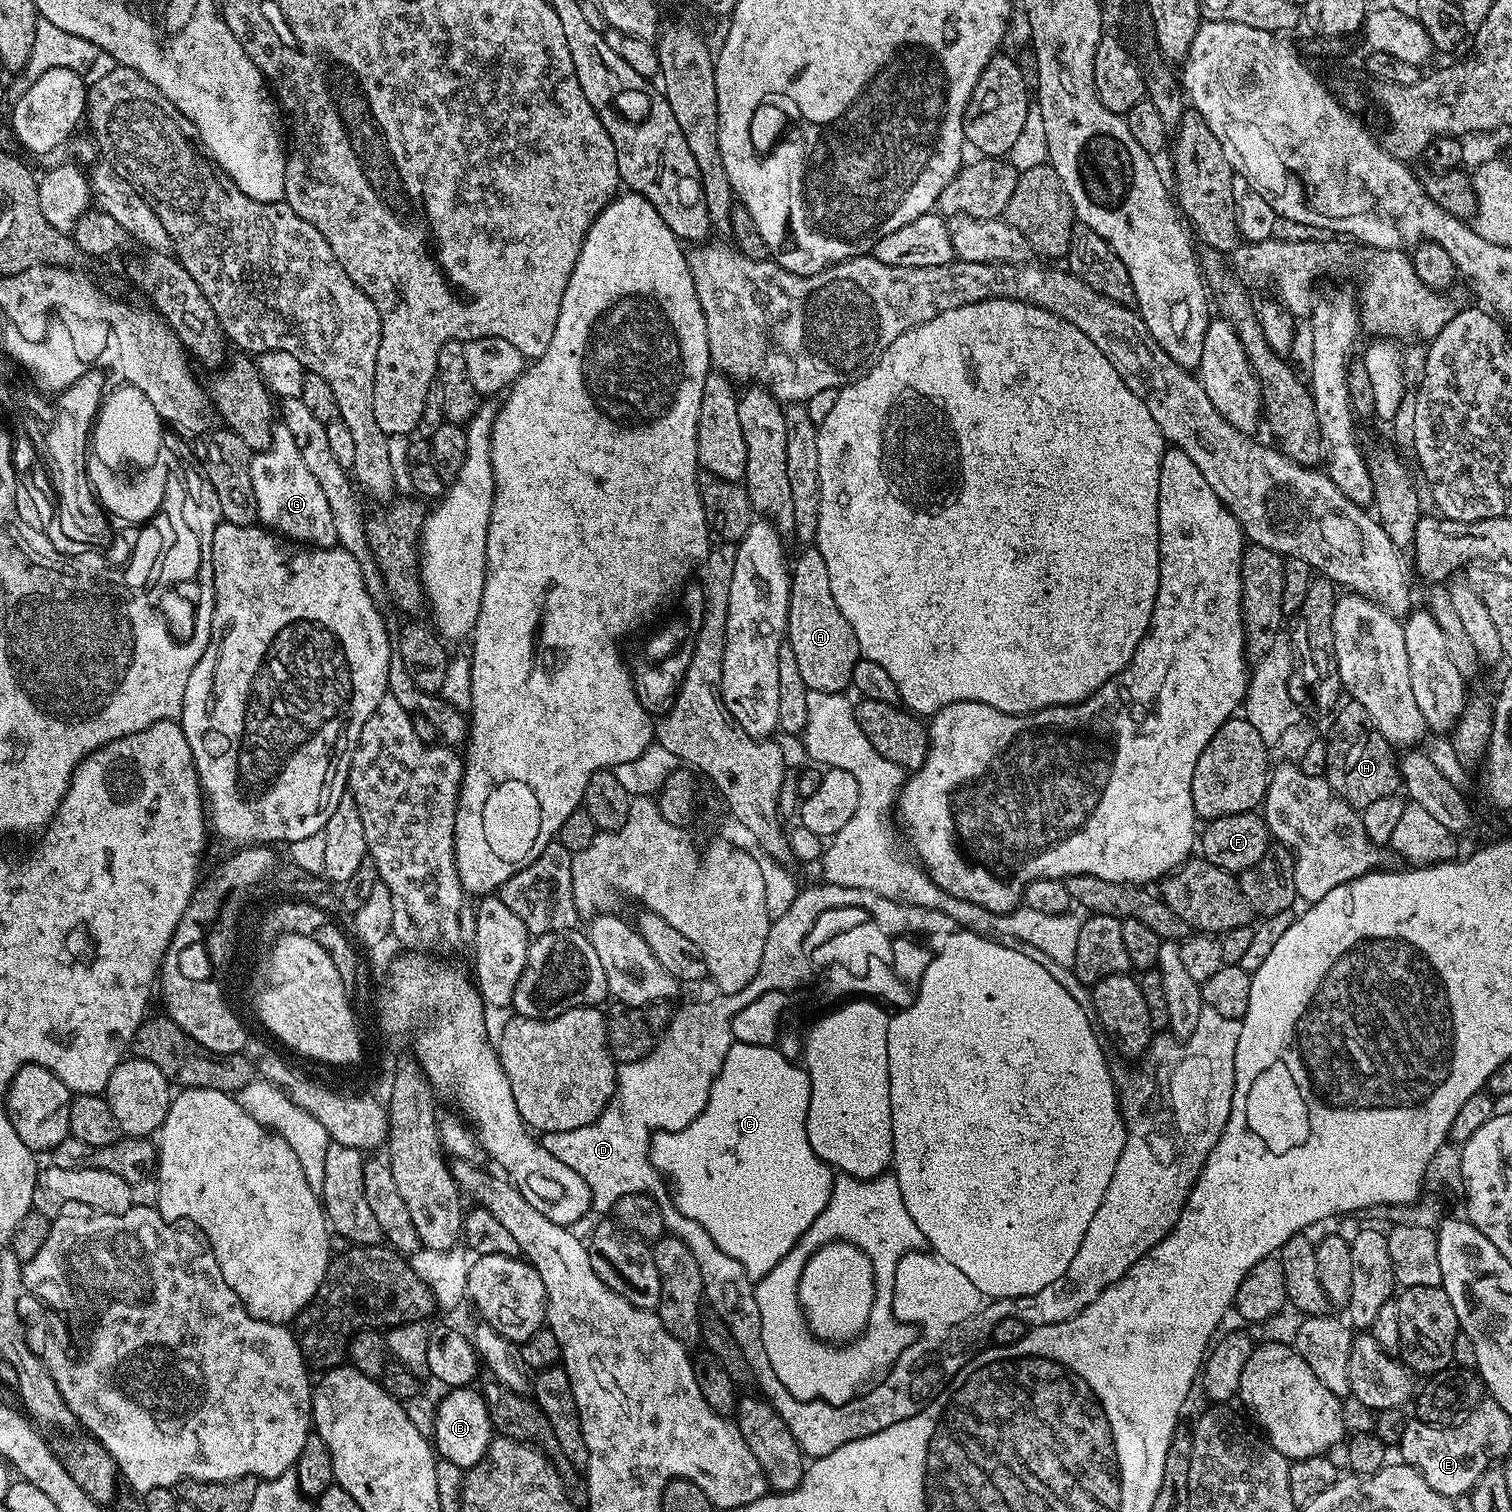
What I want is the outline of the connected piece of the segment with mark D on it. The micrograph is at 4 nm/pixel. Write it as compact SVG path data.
M615 1087L606 1107L594 1123L578 1130L548 1132L541 1137L544 1149L549 1150L565 1168L572 1169L591 1191L593 1211L611 1211L620 1197L647 1195L660 1196L657 1202L660 1212L675 1211L676 1202L669 1187L653 1167L650 1157L651 1123L664 1119L664 1104L652 1100L648 1092L622 1094L622 1087Z

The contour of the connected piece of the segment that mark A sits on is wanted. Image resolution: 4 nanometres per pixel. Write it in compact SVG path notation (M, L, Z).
M815 546L805 547L803 551L790 576L786 640L798 658L805 689L843 693L851 685L854 666L862 659L858 638L854 638L846 614L838 610L838 602L834 602L834 594L830 594L830 574L826 574L822 554Z

